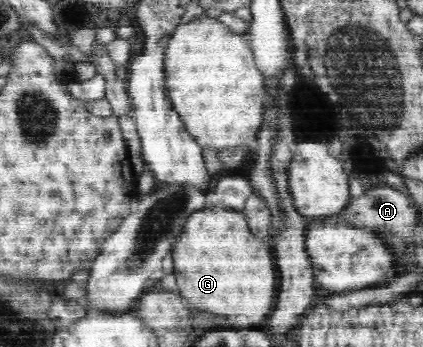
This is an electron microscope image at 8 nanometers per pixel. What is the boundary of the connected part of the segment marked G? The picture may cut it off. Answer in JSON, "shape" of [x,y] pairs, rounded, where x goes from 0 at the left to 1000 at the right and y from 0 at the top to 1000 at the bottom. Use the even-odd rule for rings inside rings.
{"shape":[[[496,591],[456,611],[437,637],[435,654],[409,700],[409,761],[418,830],[433,859],[447,859],[452,882],[466,893],[494,893],[522,911],[565,911],[626,916],[650,876],[655,795],[641,715],[612,709],[605,671],[586,654],[584,622],[572,608],[532,602],[527,594]]]}

